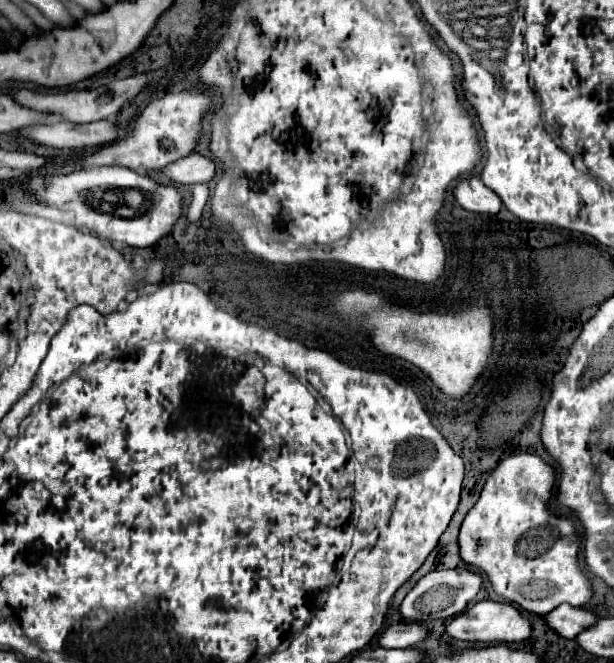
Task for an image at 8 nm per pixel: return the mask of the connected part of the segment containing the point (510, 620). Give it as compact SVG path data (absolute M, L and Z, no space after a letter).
M482 600L482 602L472 604L462 614L450 618L446 632L458 640L468 640L468 642L520 642L520 640L530 638L532 624L516 606L508 602Z

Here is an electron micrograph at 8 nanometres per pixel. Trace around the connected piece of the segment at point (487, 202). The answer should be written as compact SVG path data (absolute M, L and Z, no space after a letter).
M478 176L460 180L454 188L454 198L462 208L476 214L498 214L502 208L500 198L490 188L486 188Z

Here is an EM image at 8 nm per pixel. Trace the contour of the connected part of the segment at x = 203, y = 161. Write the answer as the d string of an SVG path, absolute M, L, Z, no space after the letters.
M192 154L174 164L168 164L164 170L160 170L158 178L162 182L196 184L196 182L210 182L214 174L216 174L216 164L210 158L202 154Z

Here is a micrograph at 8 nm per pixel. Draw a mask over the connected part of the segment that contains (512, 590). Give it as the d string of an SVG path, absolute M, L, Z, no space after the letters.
M524 452L504 458L488 476L474 508L466 514L458 538L462 560L486 572L498 596L534 614L548 614L564 602L568 602L574 608L582 608L590 602L594 594L590 580L578 562L582 538L576 530L574 519L554 514L548 506L554 494L554 480L554 468L546 464L540 456Z

